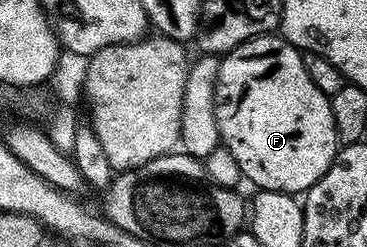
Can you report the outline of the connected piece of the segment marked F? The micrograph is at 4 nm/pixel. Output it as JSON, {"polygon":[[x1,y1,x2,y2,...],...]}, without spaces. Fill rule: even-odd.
{"polygon":[[274,33,262,34,260,38,251,38,247,42,242,42,237,49,222,55,215,85,215,115,217,116,220,143,226,146,229,152,233,152,233,160,237,160,240,175,246,181,248,178,259,190,279,190,283,194,302,195,313,184,317,184,317,180,321,180,321,176,325,176,325,172,331,167,336,154,341,149,337,128,333,124,333,108,330,97,323,94,321,88,317,88,317,84,313,84,313,80,309,80,309,72,305,72,301,51,291,45,286,38,276,36]]}

